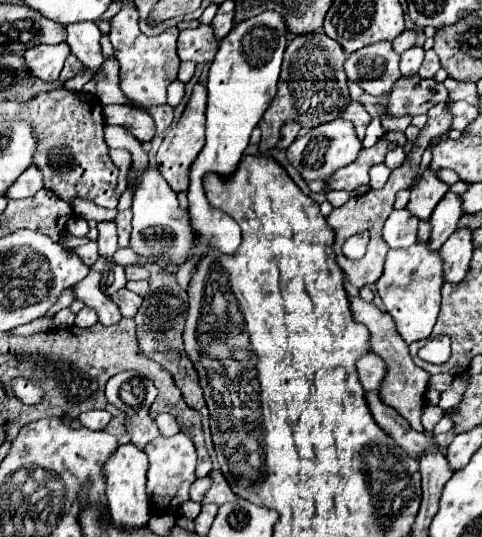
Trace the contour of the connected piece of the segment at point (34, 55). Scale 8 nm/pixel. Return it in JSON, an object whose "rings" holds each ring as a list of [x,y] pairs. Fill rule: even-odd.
{"rings":[[[40,43],[38,47],[30,49],[24,53],[26,59],[26,67],[30,71],[30,75],[40,77],[42,81],[54,81],[58,79],[64,59],[70,55],[70,45],[58,43],[58,45],[44,45]]]}

